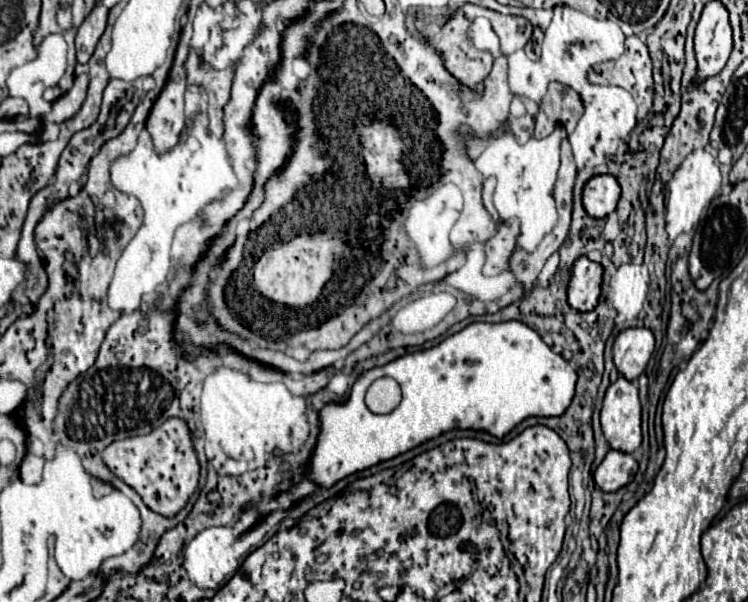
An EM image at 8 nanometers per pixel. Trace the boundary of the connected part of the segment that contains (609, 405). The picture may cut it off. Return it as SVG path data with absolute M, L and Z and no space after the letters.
M624 376L610 384L600 418L610 448L632 454L642 442L638 386Z

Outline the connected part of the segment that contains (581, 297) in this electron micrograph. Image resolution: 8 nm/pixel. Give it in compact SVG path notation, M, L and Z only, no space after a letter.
M586 256L578 258L568 284L568 304L580 312L594 310L600 298L600 284L602 266L588 260Z

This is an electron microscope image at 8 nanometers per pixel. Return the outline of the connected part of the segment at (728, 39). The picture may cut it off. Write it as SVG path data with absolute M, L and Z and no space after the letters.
M706 4L696 26L694 52L698 62L694 82L704 82L706 78L722 72L722 68L726 66L726 60L732 52L732 32L728 12L726 8L722 8L722 4Z

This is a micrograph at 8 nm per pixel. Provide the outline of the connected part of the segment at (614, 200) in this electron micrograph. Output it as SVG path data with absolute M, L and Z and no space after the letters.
M594 176L584 186L584 208L592 218L606 218L616 210L620 198L620 186L614 176Z

